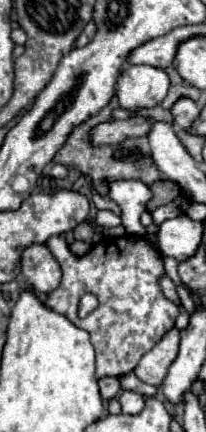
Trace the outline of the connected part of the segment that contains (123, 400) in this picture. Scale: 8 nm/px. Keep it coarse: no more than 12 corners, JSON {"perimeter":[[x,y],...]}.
{"perimeter":[[132,391],[118,397],[122,413],[138,415],[144,409],[144,397]]}

